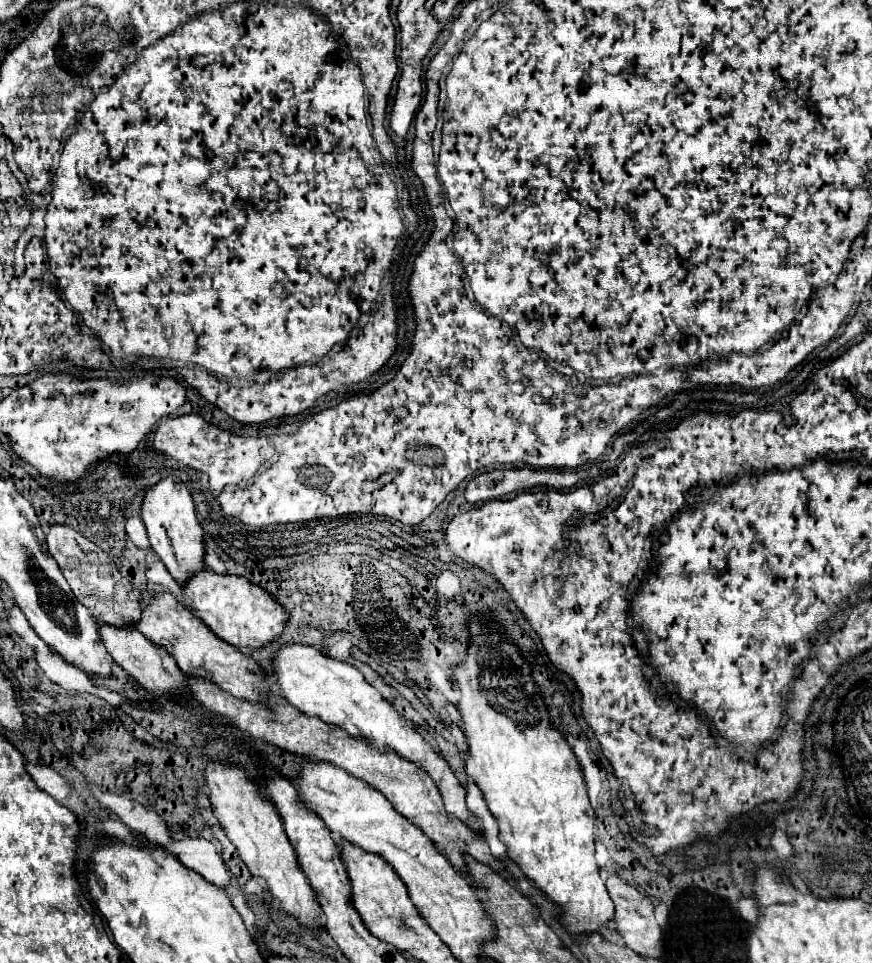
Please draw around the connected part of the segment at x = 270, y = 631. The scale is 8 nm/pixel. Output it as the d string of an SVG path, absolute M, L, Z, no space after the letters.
M202 570L184 586L184 596L194 602L194 614L222 640L236 648L264 648L278 638L290 618L286 608L270 592L250 584L244 578L220 576L212 570Z

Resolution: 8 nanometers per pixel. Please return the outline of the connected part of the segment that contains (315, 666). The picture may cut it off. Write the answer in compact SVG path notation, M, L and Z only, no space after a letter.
M288 644L280 648L274 662L274 670L276 680L282 686L282 694L290 704L306 712L308 716L316 716L320 720L326 720L328 724L340 726L352 738L366 738L380 752L394 752L396 756L416 764L432 778L434 786L440 790L446 810L464 824L468 824L474 832L484 834L478 818L468 810L466 790L450 770L448 762L422 738L422 734L418 734L414 724L406 722L398 714L398 710L364 680L364 676L352 664L330 658L314 646Z

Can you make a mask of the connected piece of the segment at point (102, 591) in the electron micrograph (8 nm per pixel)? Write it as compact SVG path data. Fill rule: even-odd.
M48 526L48 528L50 528L46 534L48 550L52 558L60 564L62 574L66 576L74 596L92 612L92 616L100 624L134 628L142 618L142 604L132 582L120 574L118 566L110 560L110 556L70 526Z

